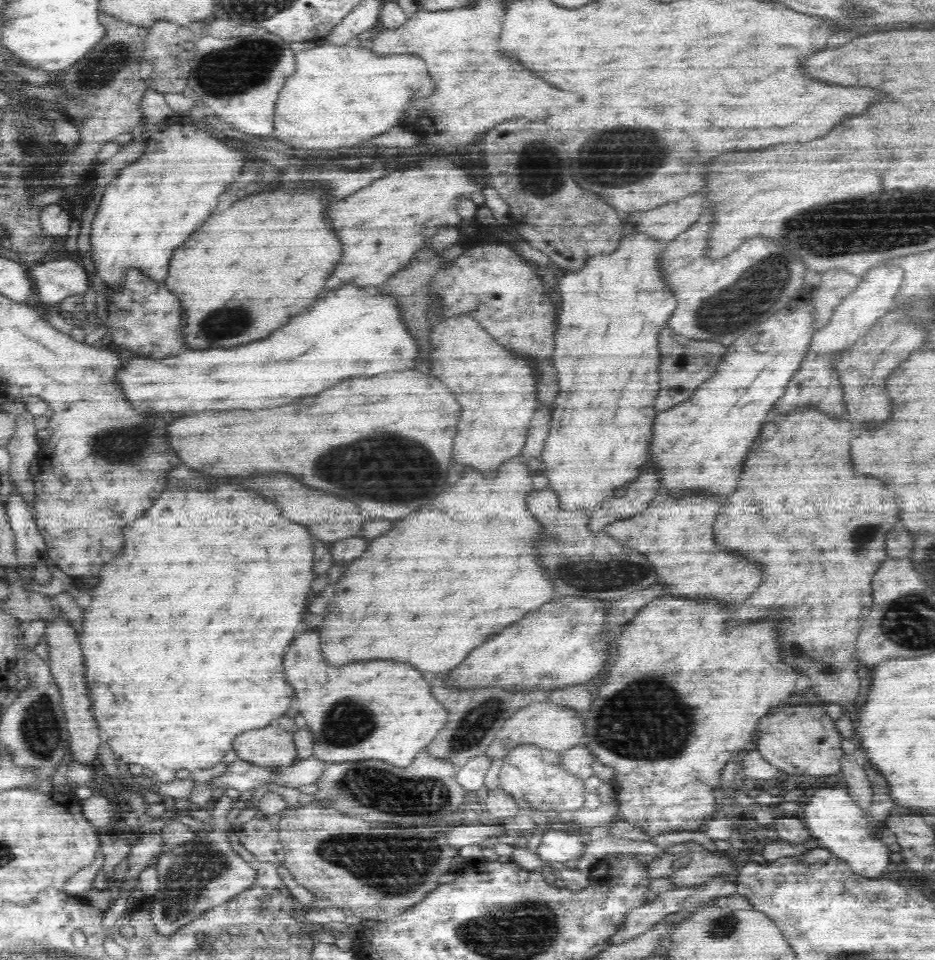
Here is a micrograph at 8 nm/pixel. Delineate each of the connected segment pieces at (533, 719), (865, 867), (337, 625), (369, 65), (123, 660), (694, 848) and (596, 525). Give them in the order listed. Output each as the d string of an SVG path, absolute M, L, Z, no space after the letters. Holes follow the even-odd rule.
M532 702L518 708L512 716L508 716L502 722L482 756L485 756L490 763L504 760L514 748L520 745L532 745L547 752L560 753L577 747L579 740L582 738L582 732L584 732L582 721L581 716L574 715L568 709L562 709L544 702Z
M810 788L801 801L802 822L809 832L812 832L813 840L816 840L820 846L830 848L832 855L847 861L856 874L862 874L866 878L874 878L884 872L884 868L888 866L890 850L893 848L870 833L868 828L870 817L865 817L863 811L854 805L846 789Z
M508 460L506 464L502 464L496 478L484 478L480 472L466 472L464 478L460 478L448 492L438 494L434 500L424 504L420 510L404 516L402 520L394 521L384 534L370 539L372 542L368 542L366 550L346 566L342 578L336 582L336 586L334 586L336 590L334 590L334 596L330 598L330 606L324 614L324 620L318 626L320 651L322 651L324 663L330 667L340 668L347 664L354 664L354 662L390 660L390 662L410 664L418 672L442 672L442 674L446 674L454 666L458 666L474 646L485 641L478 640L478 628L480 628L480 638L488 638L488 636L500 632L502 628L506 628L508 624L520 620L526 612L536 610L544 602L550 602L550 598L554 598L552 584L544 578L544 572L542 572L542 568L538 568L538 564L534 560L534 552L530 550L530 534L534 534L536 524L528 516L528 510L526 510L524 498L528 492L530 492L528 470L522 462L518 464L516 460Z
M317 44L312 50L298 51L294 56L296 70L284 82L274 106L274 136L294 148L334 150L354 146L398 124L402 106L414 90L428 94L432 90L426 80L426 66L414 56L372 56L370 50L353 44L344 46Z
M176 488L164 490L164 492L158 496L158 500L154 500L154 504L152 504L140 518L136 518L136 520L132 520L130 524L126 524L126 528L124 528L124 548L120 550L120 554L118 554L116 558L112 558L110 562L106 562L106 564L100 568L98 584L90 590L92 600L90 600L90 604L88 604L88 606L84 608L84 612L82 612L82 614L84 614L84 622L82 622L80 632L78 632L78 642L80 642L80 650L82 650L82 658L84 658L82 679L84 679L84 689L86 689L86 695L88 695L88 701L90 701L90 708L88 709L90 709L90 713L92 713L94 721L96 721L100 740L102 742L108 742L108 746L110 746L110 750L112 750L112 754L114 754L116 759L120 760L120 762L124 762L124 764L142 766L143 769L147 768L148 770L152 770L154 774L158 773L158 770L162 768L174 771L179 769L190 771L208 769L219 764L225 753L232 749L232 738L234 738L234 736L249 730L264 728L264 726L275 723L276 719L283 716L288 708L295 705L292 689L284 682L283 675L278 676L278 674L282 674L283 672L283 664L280 660L283 660L284 648L286 648L286 644L292 640L294 628L302 622L302 610L304 610L304 602L306 602L306 596L308 596L308 590L310 590L310 580L312 580L310 566L312 566L312 550L310 550L310 544L308 544L306 530L300 528L300 526L290 526L286 520L282 520L280 516L272 514L272 510L270 510L268 506L264 506L262 500L260 500L258 496L254 496L254 494L250 494L250 492L234 490L234 488L210 488L210 490L204 490L204 492L184 490L184 488L182 488L182 490L176 490ZM272 524L278 524L280 530L278 530L278 526L274 526L272 530L268 530L268 532L264 534L262 530L268 528L268 526L272 526ZM172 630L190 630L190 632L198 632L198 634L166 634L166 632L172 632Z
M688 840L683 844L688 846L688 864L674 868L672 874L667 877L676 887L695 886L706 882L712 876L735 872L736 867L732 866L728 859L708 851L697 841Z
M646 468L644 475L626 486L627 492L623 497L614 496L605 500L598 510L590 512L586 529L592 534L600 534L606 524L642 512L652 498L659 494L658 482L655 482L655 478L654 469Z

